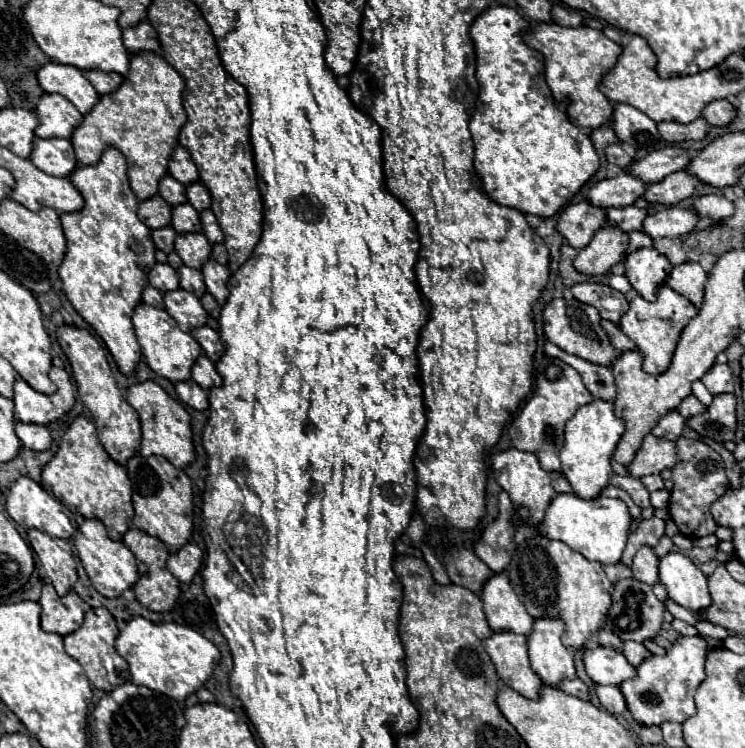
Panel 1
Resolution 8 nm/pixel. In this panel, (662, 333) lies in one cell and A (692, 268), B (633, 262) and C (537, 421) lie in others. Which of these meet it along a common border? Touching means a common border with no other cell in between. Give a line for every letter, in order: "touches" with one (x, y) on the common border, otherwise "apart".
A: touches (682, 295)
B: touches (648, 299)
C: apart

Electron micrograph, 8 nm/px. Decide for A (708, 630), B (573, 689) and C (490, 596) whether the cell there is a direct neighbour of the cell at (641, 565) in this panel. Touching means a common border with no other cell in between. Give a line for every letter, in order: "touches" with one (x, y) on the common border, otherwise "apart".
A: apart
B: apart
C: apart

